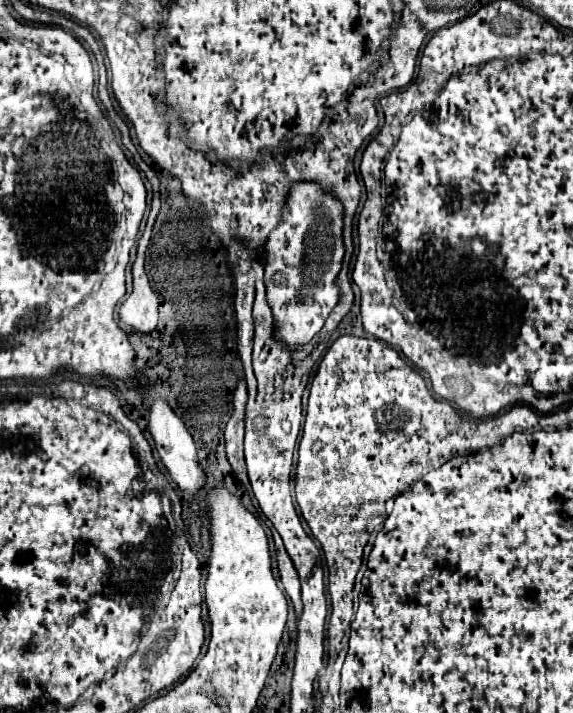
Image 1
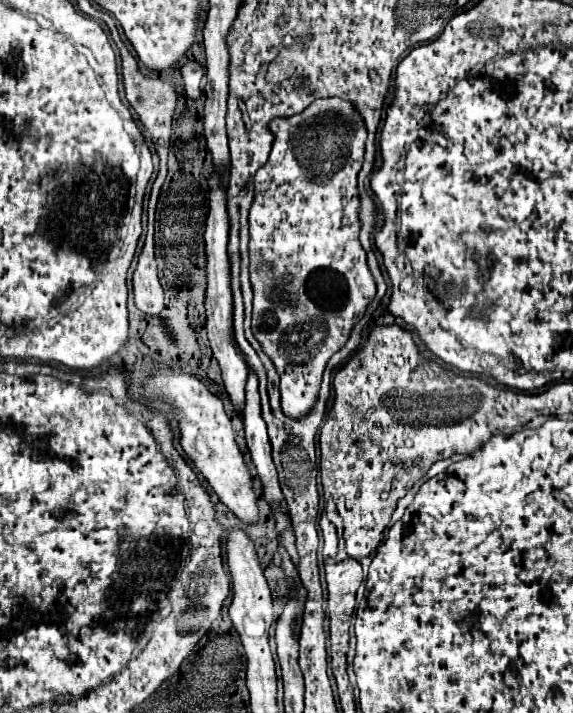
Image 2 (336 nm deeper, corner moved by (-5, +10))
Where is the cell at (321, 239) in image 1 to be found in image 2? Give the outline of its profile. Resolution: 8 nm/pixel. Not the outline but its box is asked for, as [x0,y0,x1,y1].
[250,97,376,419]

